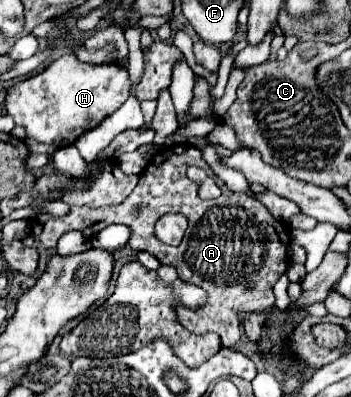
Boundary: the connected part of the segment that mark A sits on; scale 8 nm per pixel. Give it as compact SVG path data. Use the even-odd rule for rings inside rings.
M189 143L163 147L153 155L149 165L141 173L135 191L123 203L101 209L81 205L71 207L71 211L63 217L47 215L37 239L43 247L55 247L57 239L67 231L81 231L85 235L89 231L93 237L105 225L129 225L131 249L147 251L161 263L173 265L183 281L191 281L209 293L207 305L199 311L191 311L181 305L177 307L181 323L185 323L185 327L197 335L215 331L221 337L223 347L235 347L235 343L243 335L243 317L249 313L265 313L275 307L273 285L291 265L289 225L275 219L269 209L261 205L261 201L247 197L245 193L229 191L227 185L209 167L207 173L215 179L223 193L217 199L201 199L195 191L195 183L185 175L185 169L189 165L207 167L203 161L203 153L197 147ZM137 205L143 205L143 209L135 211ZM161 213L183 213L189 219L189 227L179 247L157 241L155 223L159 221Z

